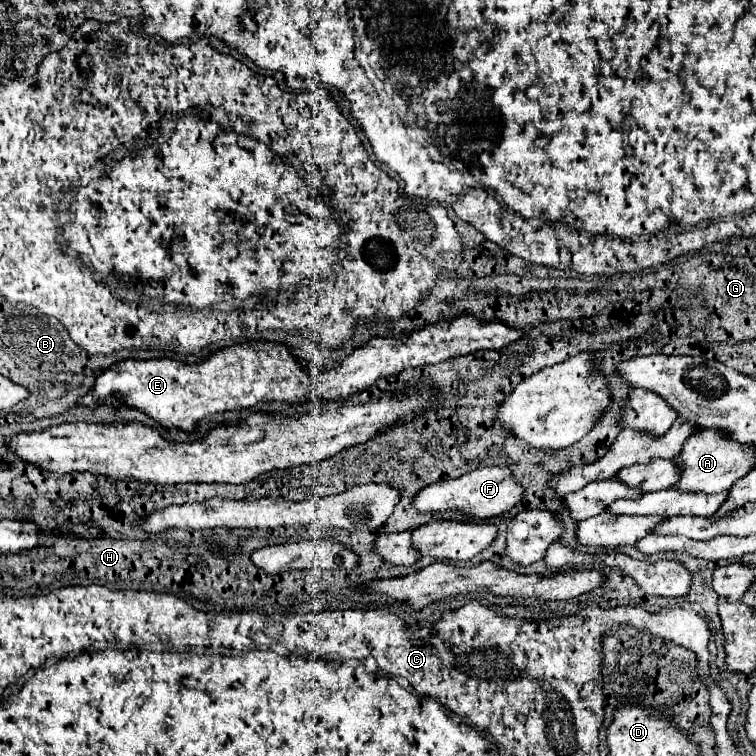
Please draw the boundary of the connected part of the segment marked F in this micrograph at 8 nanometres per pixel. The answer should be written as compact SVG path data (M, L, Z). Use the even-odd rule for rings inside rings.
M482 467L476 471L470 471L458 479L446 479L432 483L424 489L420 489L414 499L412 507L418 513L446 513L446 511L458 511L464 517L474 517L476 521L484 521L496 515L502 515L510 511L522 497L522 487L514 481L512 473L502 467Z

